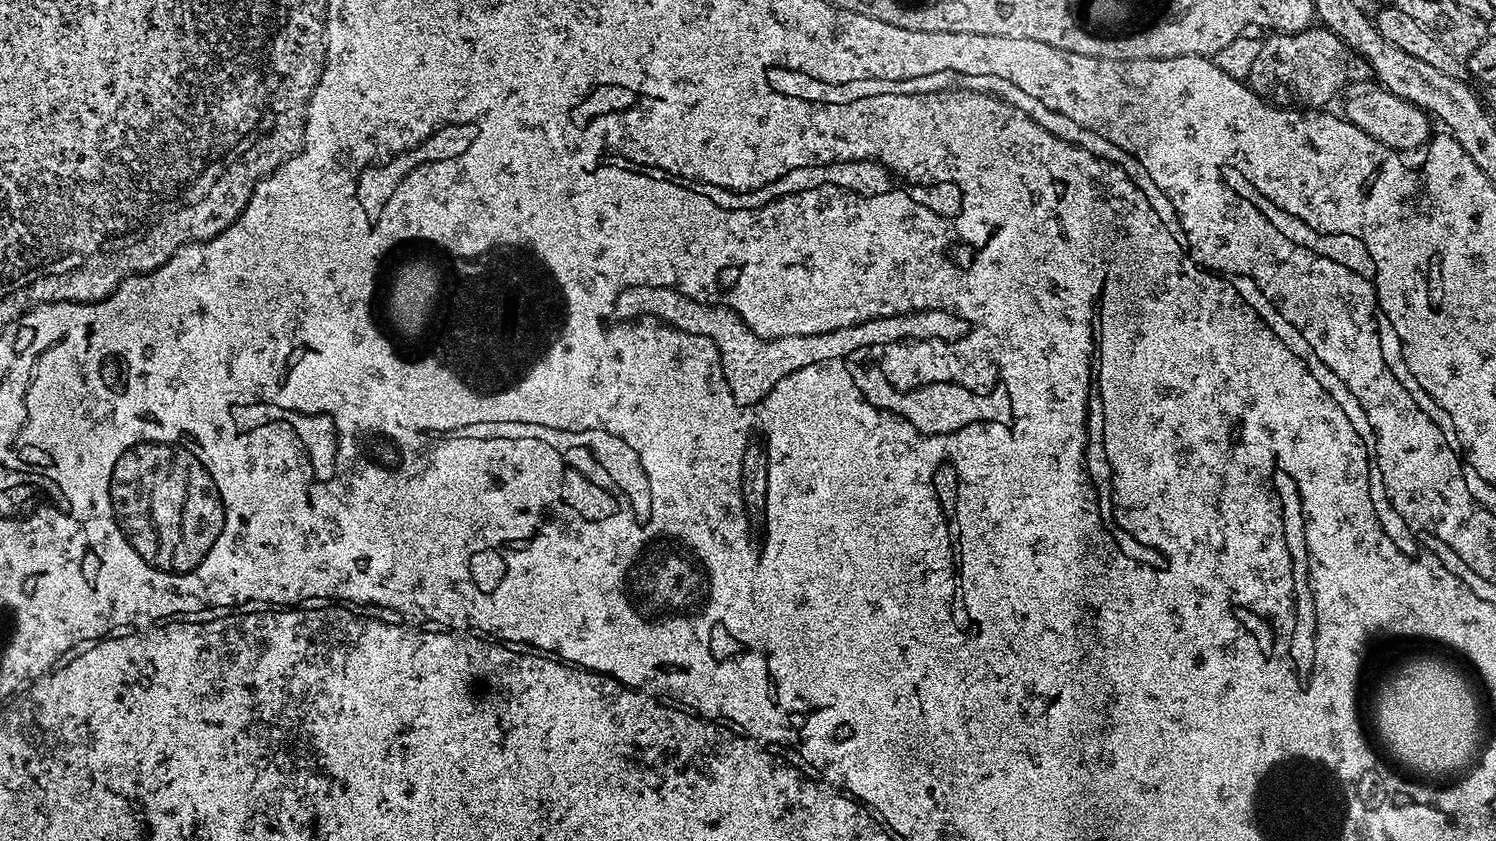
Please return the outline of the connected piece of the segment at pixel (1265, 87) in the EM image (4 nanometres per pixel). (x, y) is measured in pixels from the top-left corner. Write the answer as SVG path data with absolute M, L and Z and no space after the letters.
M1309 26L1301 32L1278 32L1260 40L1258 58L1250 66L1246 81L1254 94L1282 108L1320 110L1351 80L1369 79L1370 69L1365 60L1337 38L1329 28Z

